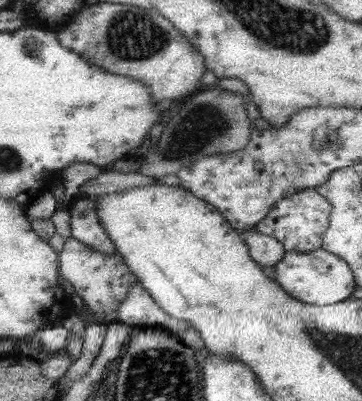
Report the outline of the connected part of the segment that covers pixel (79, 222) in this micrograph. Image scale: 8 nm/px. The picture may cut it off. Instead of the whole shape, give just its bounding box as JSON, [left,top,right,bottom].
[67,197,115,255]

